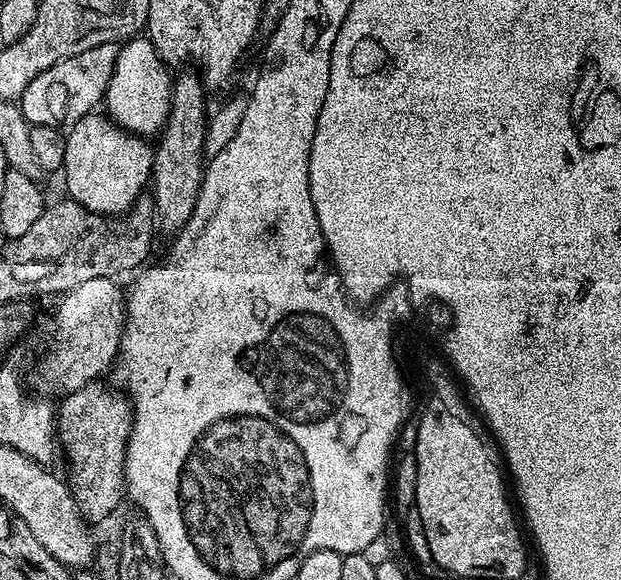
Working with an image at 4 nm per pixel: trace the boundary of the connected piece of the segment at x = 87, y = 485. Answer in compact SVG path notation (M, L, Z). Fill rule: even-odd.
M98 379L60 398L61 409L56 412L57 436L69 452L67 484L81 515L96 527L117 509L125 491L125 452L133 430L133 407L124 392Z

